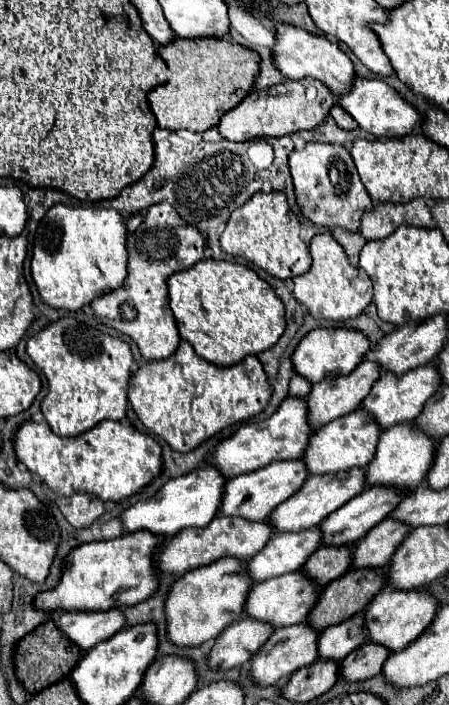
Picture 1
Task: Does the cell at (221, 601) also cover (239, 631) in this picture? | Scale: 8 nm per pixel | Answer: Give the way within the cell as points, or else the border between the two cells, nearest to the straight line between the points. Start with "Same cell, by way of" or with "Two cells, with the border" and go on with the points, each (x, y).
Two cells, with the border (211, 643), (228, 626), (230, 626), (230, 624), (233, 624), (234, 622), (241, 620), (243, 617)

